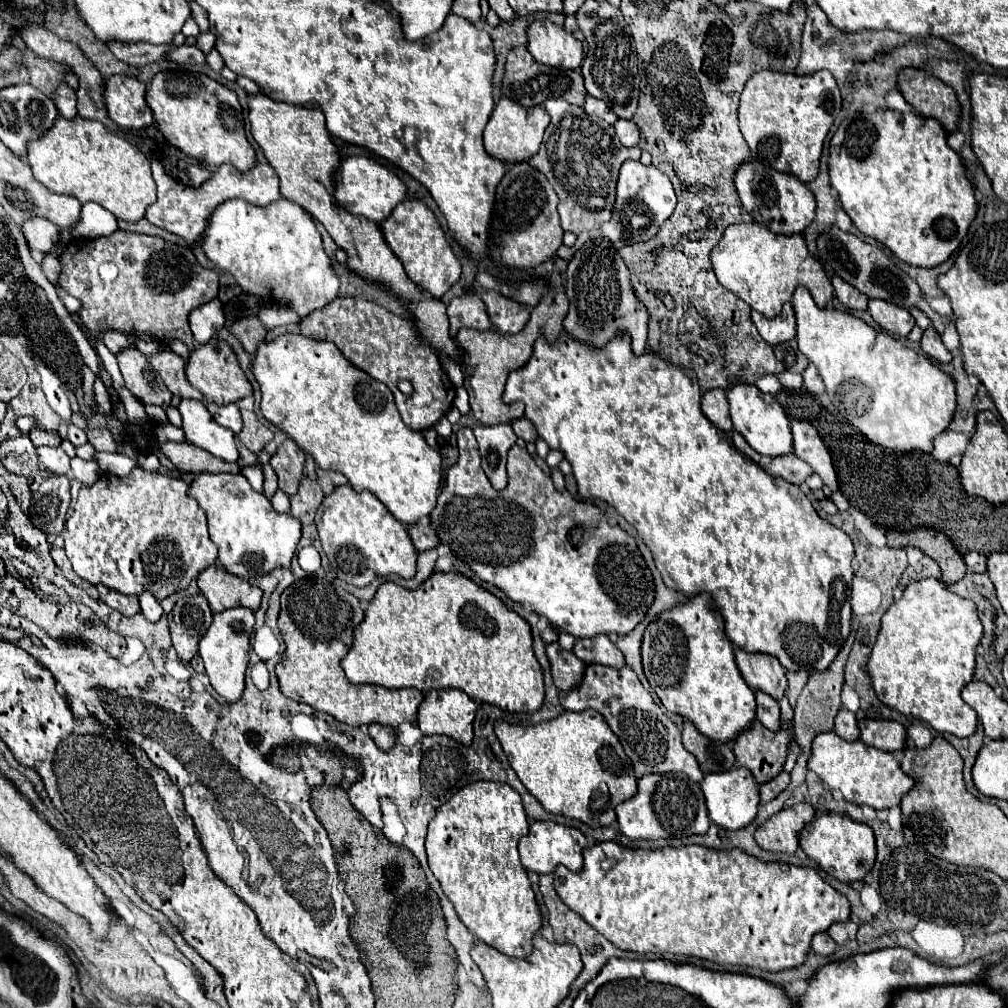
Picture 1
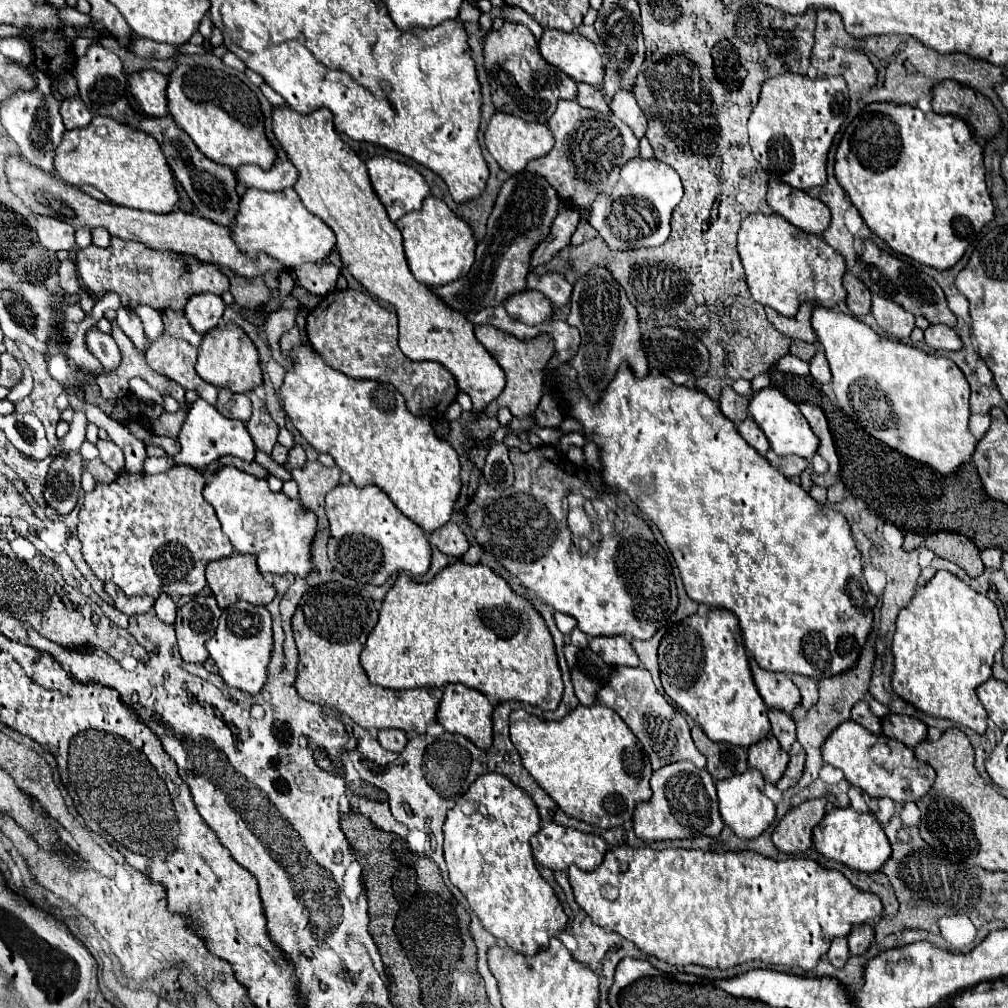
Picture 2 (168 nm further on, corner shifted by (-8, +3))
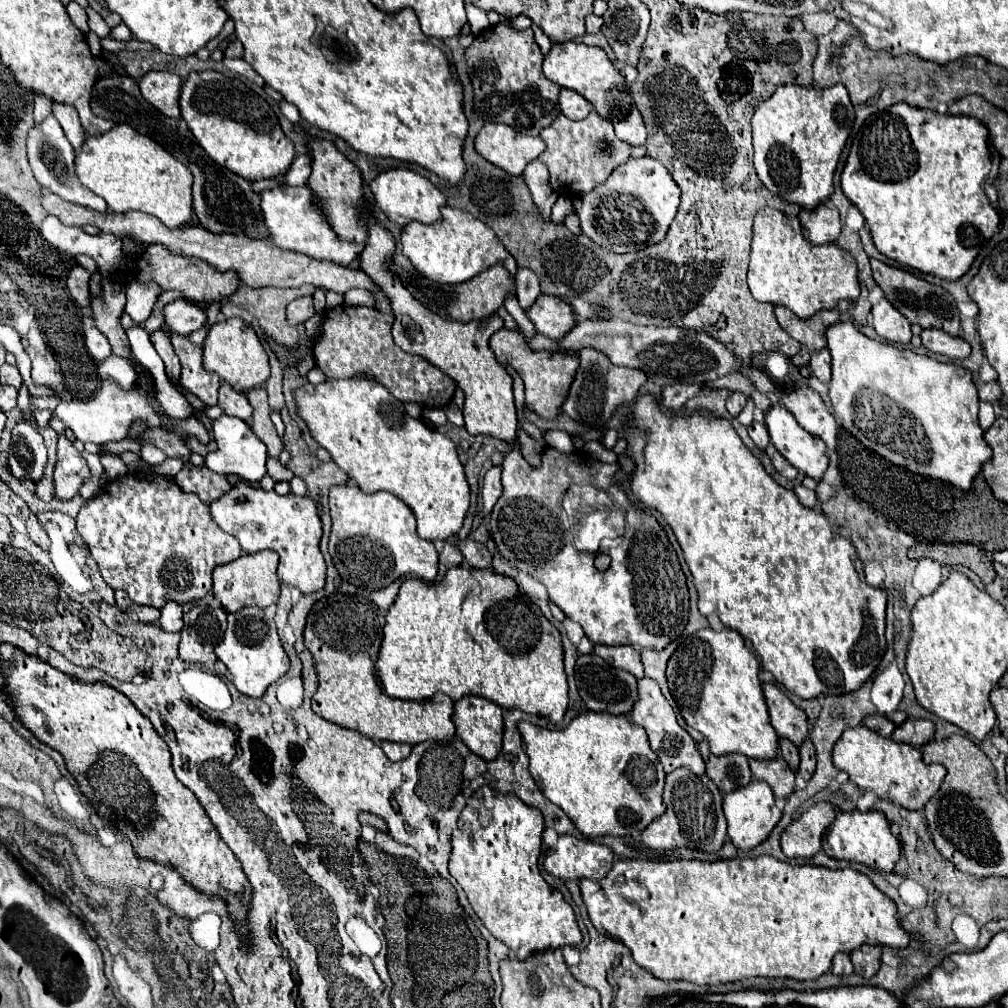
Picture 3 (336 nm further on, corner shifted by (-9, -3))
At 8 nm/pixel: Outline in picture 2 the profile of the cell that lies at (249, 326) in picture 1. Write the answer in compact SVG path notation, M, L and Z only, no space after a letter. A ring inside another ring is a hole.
M279 308L279 310L271 312L265 318L265 324L263 324L263 332L265 332L269 348L271 348L271 358L275 358L287 371L291 370L293 362L289 359L287 361L287 358L281 354L281 350L279 350L279 338L287 330L291 330L295 326L295 316L297 316L295 310Z

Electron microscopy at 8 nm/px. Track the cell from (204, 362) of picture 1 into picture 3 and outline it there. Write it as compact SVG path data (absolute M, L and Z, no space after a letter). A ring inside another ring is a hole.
M228 318L224 322L216 322L210 326L208 336L204 340L204 368L216 372L238 392L246 392L248 388L260 386L270 376L268 354L262 342L258 340L254 328L248 326L242 318Z

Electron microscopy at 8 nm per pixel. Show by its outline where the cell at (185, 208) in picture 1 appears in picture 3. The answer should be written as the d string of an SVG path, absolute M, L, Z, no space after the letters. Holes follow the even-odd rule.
M302 154L302 156L296 156L288 174L284 176L286 180L286 186L304 186L306 180L310 178L310 172L312 172L312 158L310 154Z

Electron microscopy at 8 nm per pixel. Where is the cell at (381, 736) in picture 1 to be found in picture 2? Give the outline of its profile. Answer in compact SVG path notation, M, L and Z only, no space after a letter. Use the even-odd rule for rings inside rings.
M379 730L379 744L385 748L385 750L391 750L391 752L401 752L407 744L407 734L403 730Z

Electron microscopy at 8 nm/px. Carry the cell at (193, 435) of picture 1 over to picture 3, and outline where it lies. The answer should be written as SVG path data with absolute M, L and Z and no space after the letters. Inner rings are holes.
M226 414L220 416L218 420L214 420L214 436L218 442L218 450L206 456L206 466L212 472L222 474L222 476L236 476L250 484L262 480L262 476L266 474L266 460L268 460L266 446L244 420L226 416Z

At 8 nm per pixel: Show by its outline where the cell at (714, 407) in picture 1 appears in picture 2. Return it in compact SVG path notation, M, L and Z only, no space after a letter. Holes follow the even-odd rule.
M727 386L727 388L721 390L719 408L721 408L723 416L729 418L731 422L741 424L741 422L749 416L749 414L747 414L747 404L749 404L749 398L737 394L731 386Z

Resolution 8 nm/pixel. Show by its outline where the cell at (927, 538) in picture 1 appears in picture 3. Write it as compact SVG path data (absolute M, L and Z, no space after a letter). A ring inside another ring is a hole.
M916 544L914 548L908 550L908 556L910 558L932 558L948 566L962 564L970 568L974 574L978 574L984 584L990 584L996 578L994 566L988 560L986 552L974 544ZM990 570L992 570L992 580L990 580Z

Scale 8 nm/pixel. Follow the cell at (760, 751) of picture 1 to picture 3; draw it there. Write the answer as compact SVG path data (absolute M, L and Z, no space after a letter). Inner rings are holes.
M782 756L774 760L750 760L750 770L756 780L764 780L772 786L776 798L788 798L790 792L794 792L794 772Z

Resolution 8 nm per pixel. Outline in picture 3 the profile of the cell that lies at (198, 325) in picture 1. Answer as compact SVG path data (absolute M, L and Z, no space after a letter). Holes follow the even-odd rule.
M174 300L162 308L164 314L164 326L170 330L188 336L190 332L204 328L206 324L206 312L186 300Z

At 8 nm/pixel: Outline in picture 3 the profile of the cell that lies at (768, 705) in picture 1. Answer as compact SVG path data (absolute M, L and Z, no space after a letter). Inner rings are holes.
M780 740L780 754L788 762L788 766L796 772L798 770L798 762L800 762L798 748L794 744L790 744L790 740Z

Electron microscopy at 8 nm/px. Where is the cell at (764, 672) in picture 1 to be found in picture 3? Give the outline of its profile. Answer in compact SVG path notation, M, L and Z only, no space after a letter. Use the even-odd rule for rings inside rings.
M764 684L764 696L766 696L772 726L778 732L778 736L800 746L808 736L804 710L794 706L790 698L782 690L778 690L776 684Z

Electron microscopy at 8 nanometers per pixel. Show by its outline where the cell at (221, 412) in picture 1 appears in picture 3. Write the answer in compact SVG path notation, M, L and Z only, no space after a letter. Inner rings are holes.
M228 382L220 384L218 404L224 408L224 412L228 416L236 416L240 420L250 420L252 418L252 406L250 406L246 394L236 392Z

